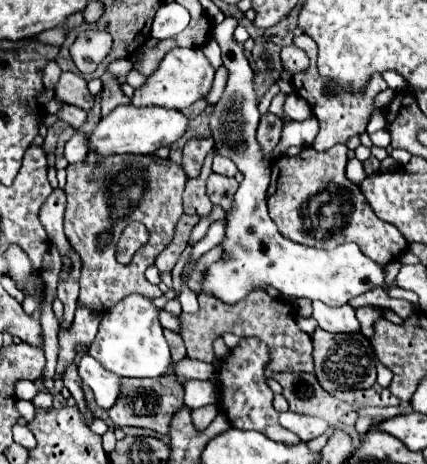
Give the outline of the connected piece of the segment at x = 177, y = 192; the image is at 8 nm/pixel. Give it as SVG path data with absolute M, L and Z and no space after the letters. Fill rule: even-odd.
M93 152L93 156L89 156L83 164L93 168L89 178L93 192L81 192L81 188L65 186L65 234L83 260L77 304L101 314L129 294L143 294L149 300L163 296L159 286L147 282L145 270L173 240L175 224L183 214L181 194L187 182L183 168L168 159L164 162L159 160L155 154L111 154L101 158ZM135 220L145 224L149 242L137 250L129 264L121 266L115 258L115 244L123 228Z

